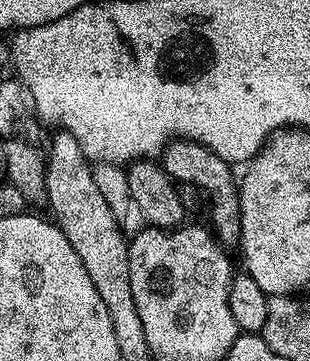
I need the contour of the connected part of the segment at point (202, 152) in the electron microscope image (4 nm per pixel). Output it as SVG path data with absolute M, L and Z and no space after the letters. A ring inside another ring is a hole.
M173 138L164 145L163 156L162 167L167 176L172 177L173 181L176 182L196 183L210 198L206 213L208 212L209 218L212 219L210 228L216 239L225 246L231 246L235 240L237 243L241 239L242 233L240 231L240 194L237 177L235 175L232 177L233 165L218 158L218 154L214 154L214 150L210 150L193 140L179 138Z

